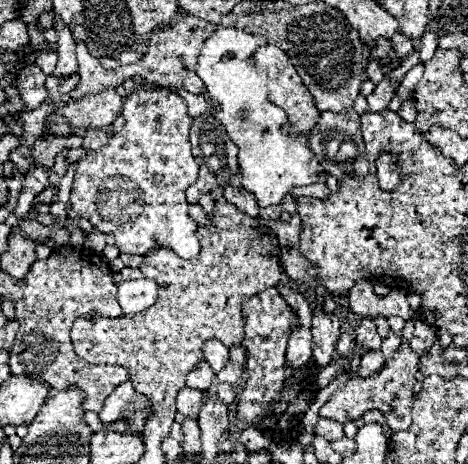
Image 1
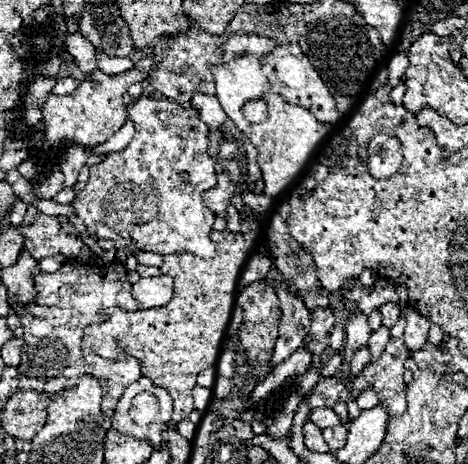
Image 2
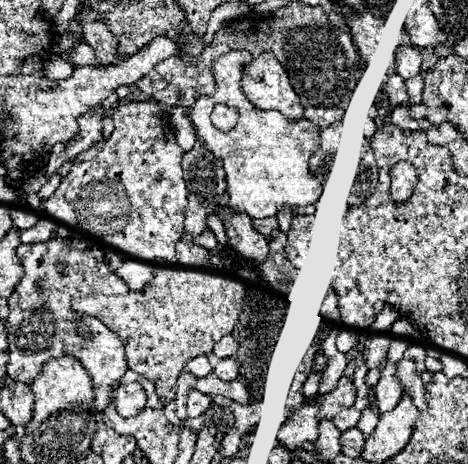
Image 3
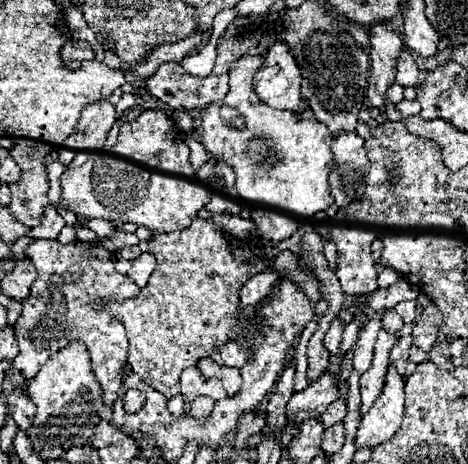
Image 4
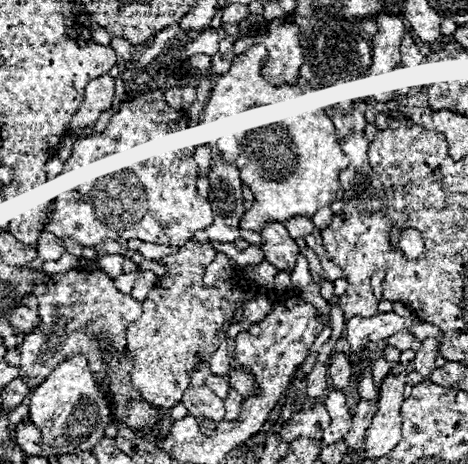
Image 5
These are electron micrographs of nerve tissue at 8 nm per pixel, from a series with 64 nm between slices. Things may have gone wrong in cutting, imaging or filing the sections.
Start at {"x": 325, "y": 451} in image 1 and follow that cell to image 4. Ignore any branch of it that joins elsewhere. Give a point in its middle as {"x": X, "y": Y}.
{"x": 305, "y": 446}

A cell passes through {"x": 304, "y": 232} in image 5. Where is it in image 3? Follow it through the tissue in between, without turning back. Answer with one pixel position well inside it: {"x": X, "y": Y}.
{"x": 266, "y": 227}

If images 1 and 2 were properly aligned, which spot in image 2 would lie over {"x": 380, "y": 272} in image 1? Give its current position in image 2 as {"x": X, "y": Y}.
{"x": 370, "y": 260}

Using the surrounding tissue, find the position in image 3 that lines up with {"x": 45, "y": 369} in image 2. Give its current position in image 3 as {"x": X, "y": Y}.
{"x": 32, "y": 348}

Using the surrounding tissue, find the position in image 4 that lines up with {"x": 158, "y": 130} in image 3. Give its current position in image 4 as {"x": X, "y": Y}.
{"x": 168, "y": 134}

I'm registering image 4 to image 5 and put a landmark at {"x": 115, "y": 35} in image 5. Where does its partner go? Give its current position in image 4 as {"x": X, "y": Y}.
{"x": 114, "y": 56}

